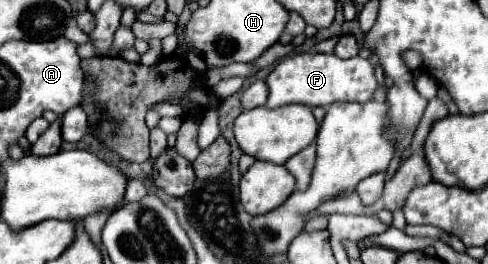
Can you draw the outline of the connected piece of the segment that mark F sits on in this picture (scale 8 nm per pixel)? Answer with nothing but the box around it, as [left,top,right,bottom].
[267,53,377,107]

